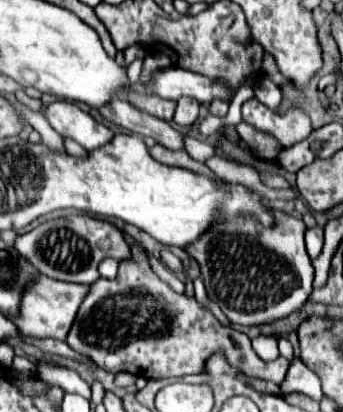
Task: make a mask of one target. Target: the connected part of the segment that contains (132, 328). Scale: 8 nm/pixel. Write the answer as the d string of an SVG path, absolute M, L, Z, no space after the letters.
M136 241L130 247L132 257L126 261L120 261L118 267L118 277L108 281L108 279L98 279L96 285L90 287L90 293L86 295L84 303L80 305L80 311L76 315L76 321L66 337L66 343L80 355L90 357L98 367L118 373L126 371L136 377L146 377L146 379L170 379L170 377L182 377L182 375L192 375L192 373L202 373L204 361L212 357L214 353L224 353L226 361L246 373L248 377L258 377L264 381L272 381L280 385L286 377L290 361L284 359L282 355L274 361L262 361L252 345L250 337L244 335L242 331L236 331L232 327L222 325L208 309L204 309L196 297L188 297L184 293L176 293L168 283L164 283L150 267L146 249L140 241Z

